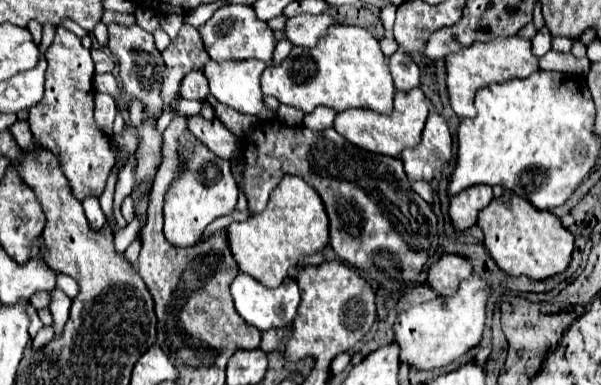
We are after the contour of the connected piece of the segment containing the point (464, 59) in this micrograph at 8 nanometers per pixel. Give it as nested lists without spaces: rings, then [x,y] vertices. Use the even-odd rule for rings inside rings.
[[[522,36],[512,38],[496,38],[490,42],[474,42],[472,46],[464,48],[462,52],[450,54],[446,58],[446,72],[448,72],[448,92],[452,110],[460,118],[476,116],[474,110],[474,94],[478,88],[490,86],[494,82],[504,82],[508,78],[526,78],[538,70],[538,56],[532,54],[532,42]]]

